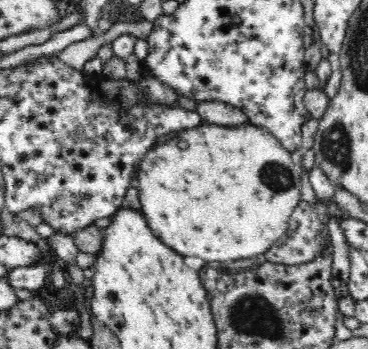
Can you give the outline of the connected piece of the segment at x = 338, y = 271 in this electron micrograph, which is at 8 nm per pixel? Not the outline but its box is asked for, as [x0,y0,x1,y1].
[326,218,351,300]

